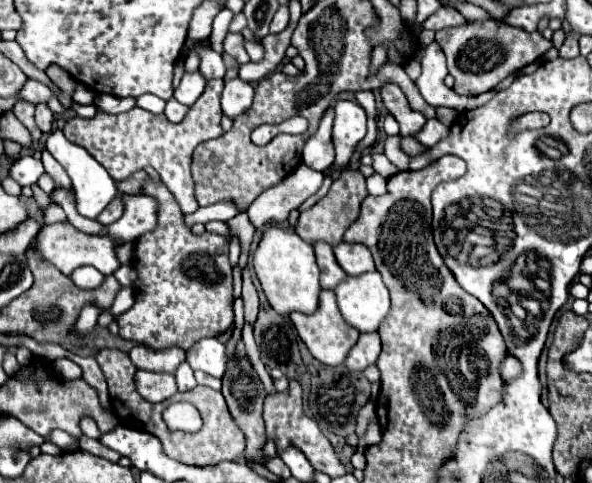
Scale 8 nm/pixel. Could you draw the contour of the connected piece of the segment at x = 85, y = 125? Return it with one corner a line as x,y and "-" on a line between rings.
211,79
207,83
203,95
189,107
185,119
177,125
167,121
165,115
153,115
145,109
133,107
131,111
119,113
119,115
107,115
107,113
99,111
93,119
73,117
65,123
63,135
67,137
67,141
77,143
79,147
87,149
89,155
95,157
95,161
99,165
103,165
115,181
121,181
121,179
129,177
131,173
151,165
159,173
161,181
175,195
181,211
185,215
189,215
189,213
197,211
197,207
199,207
193,197
191,155
199,143
217,139
223,135
223,129
219,123
223,117
223,111
219,105
221,91
223,91
223,79

